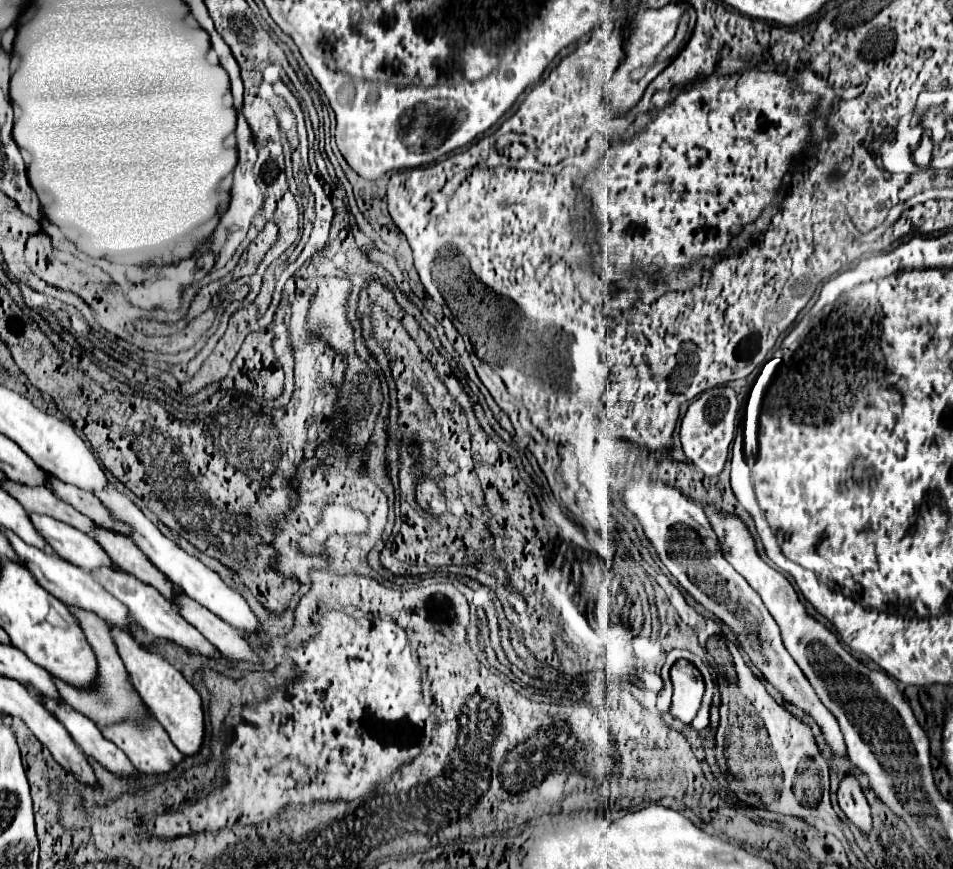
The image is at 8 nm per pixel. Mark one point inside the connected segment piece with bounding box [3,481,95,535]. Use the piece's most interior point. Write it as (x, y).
(35, 499)

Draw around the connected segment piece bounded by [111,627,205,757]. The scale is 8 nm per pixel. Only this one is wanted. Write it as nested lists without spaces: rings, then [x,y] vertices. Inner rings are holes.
[[[115,627],[111,631],[113,631],[113,639],[117,643],[119,655],[131,675],[131,683],[135,685],[143,703],[149,707],[153,717],[163,725],[163,729],[169,733],[171,741],[183,755],[187,755],[187,757],[197,755],[201,751],[203,735],[205,735],[205,713],[203,713],[203,701],[201,701],[199,693],[171,663],[167,663],[159,655],[143,649],[129,633],[115,629]]]

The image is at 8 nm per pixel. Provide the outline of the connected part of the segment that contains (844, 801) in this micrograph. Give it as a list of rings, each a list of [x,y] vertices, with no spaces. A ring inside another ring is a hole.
[[[847,773],[837,789],[837,803],[847,815],[851,823],[855,823],[861,831],[871,829],[871,813],[869,813],[869,803],[863,795],[863,789],[859,781],[853,777],[853,773]]]

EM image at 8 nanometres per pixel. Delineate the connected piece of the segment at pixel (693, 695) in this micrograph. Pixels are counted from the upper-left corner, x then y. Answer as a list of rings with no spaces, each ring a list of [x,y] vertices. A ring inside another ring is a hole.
[[[679,659],[671,667],[671,679],[673,679],[673,689],[675,689],[671,715],[681,719],[683,723],[691,723],[701,707],[701,699],[705,693],[703,675],[693,663]]]

